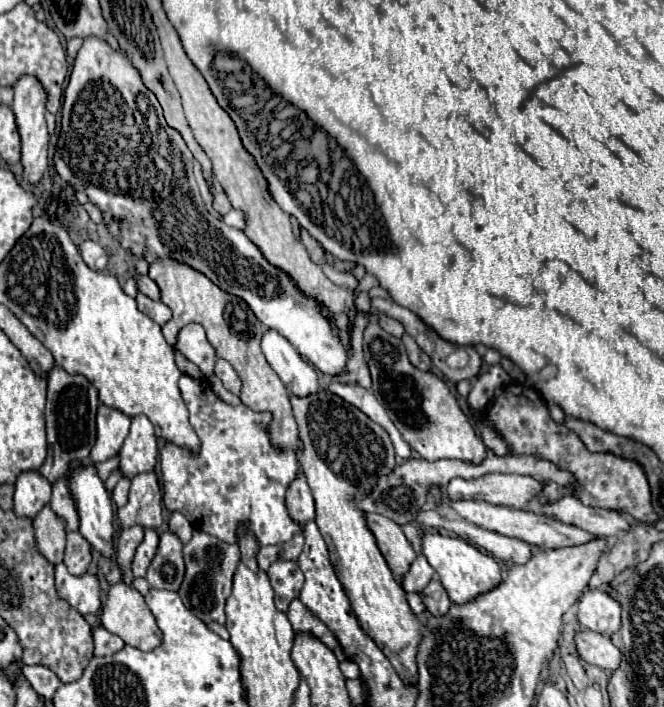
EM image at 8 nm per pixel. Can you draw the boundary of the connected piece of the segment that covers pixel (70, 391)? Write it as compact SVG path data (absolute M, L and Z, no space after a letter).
M53 366L49 372L49 388L47 388L47 406L45 406L45 418L47 418L47 460L39 468L51 484L63 476L73 460L87 460L91 454L91 448L95 446L95 416L97 416L99 396L97 388L81 374L69 374L59 366Z

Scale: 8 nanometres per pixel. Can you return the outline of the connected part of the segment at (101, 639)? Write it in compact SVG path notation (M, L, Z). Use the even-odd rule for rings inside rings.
M97 626L93 630L93 640L95 640L95 656L109 656L125 646L125 642L119 636L107 632L103 626Z

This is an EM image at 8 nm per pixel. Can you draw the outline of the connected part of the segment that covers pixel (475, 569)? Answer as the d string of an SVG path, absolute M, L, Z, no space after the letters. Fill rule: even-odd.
M439 532L425 534L423 536L423 554L427 556L429 564L439 574L443 588L447 590L449 598L455 604L473 602L477 596L481 596L485 592L491 592L501 582L501 568L493 560L493 556L479 552L475 546L471 546L463 538L441 536Z

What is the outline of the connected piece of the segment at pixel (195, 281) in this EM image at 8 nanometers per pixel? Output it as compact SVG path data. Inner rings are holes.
M157 258L149 266L149 278L157 282L161 288L161 302L165 302L173 316L169 322L163 324L163 336L169 346L174 345L178 332L183 324L189 322L199 322L203 324L207 338L211 340L211 346L217 350L219 358L225 358L227 362L233 364L233 368L239 372L243 380L243 390L241 390L241 400L255 410L269 410L273 412L273 422L269 426L269 436L275 446L283 448L299 448L299 436L297 436L297 424L291 412L287 388L281 382L281 378L275 374L275 370L269 366L261 352L261 336L267 330L257 316L251 312L247 302L239 296L227 294L221 290L217 284L213 284L205 274L197 272L189 264L177 262L173 258Z

